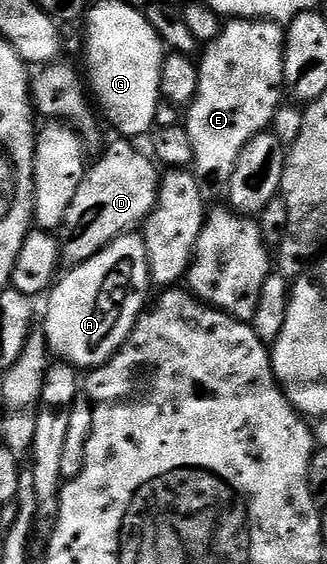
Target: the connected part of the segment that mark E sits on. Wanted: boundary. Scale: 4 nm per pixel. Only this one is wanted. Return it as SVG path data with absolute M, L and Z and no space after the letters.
M231 19L226 22L217 39L206 42L198 58L199 78L197 95L185 109L185 124L189 131L189 143L193 147L191 165L204 202L215 203L231 186L233 171L237 171L237 159L241 151L258 133L268 132L271 120L285 101L285 29L278 21L258 19Z

